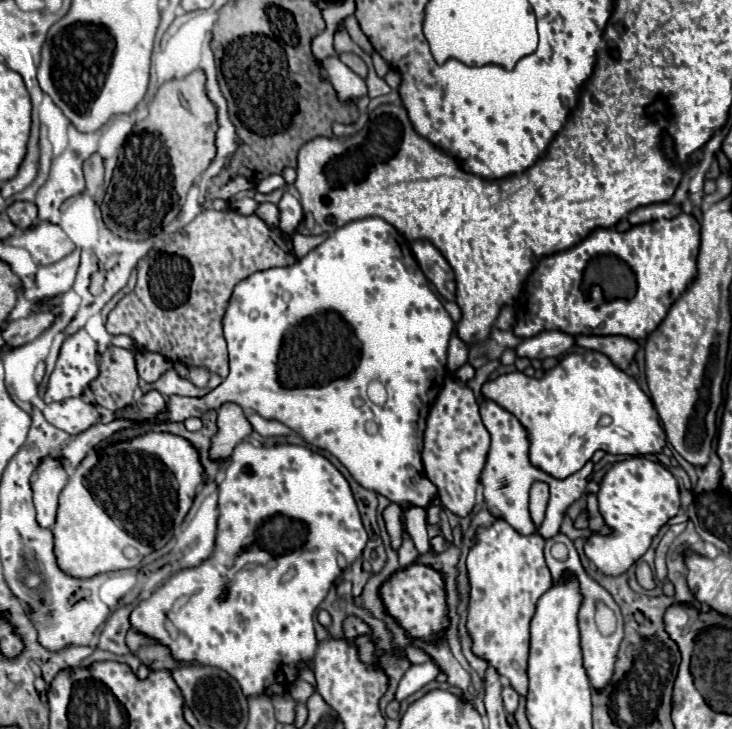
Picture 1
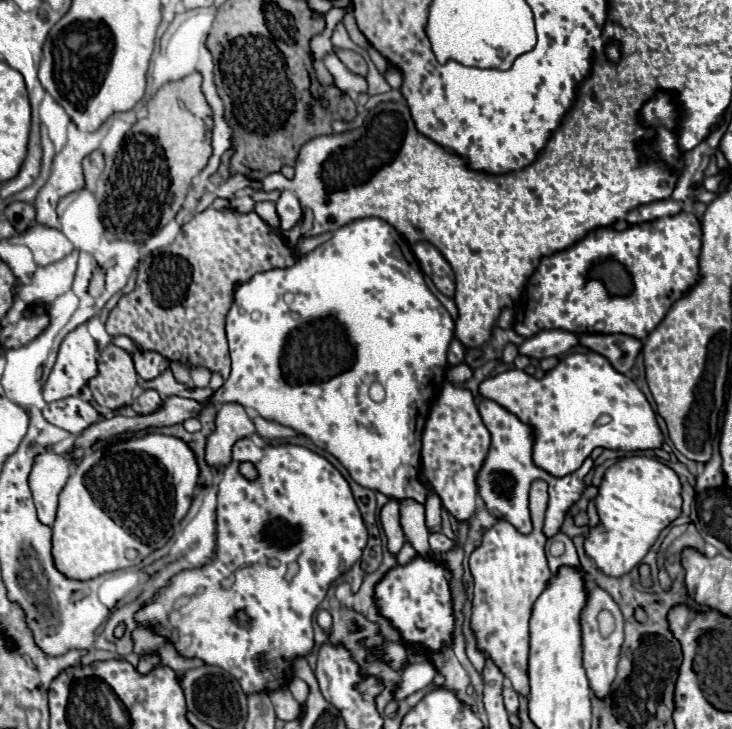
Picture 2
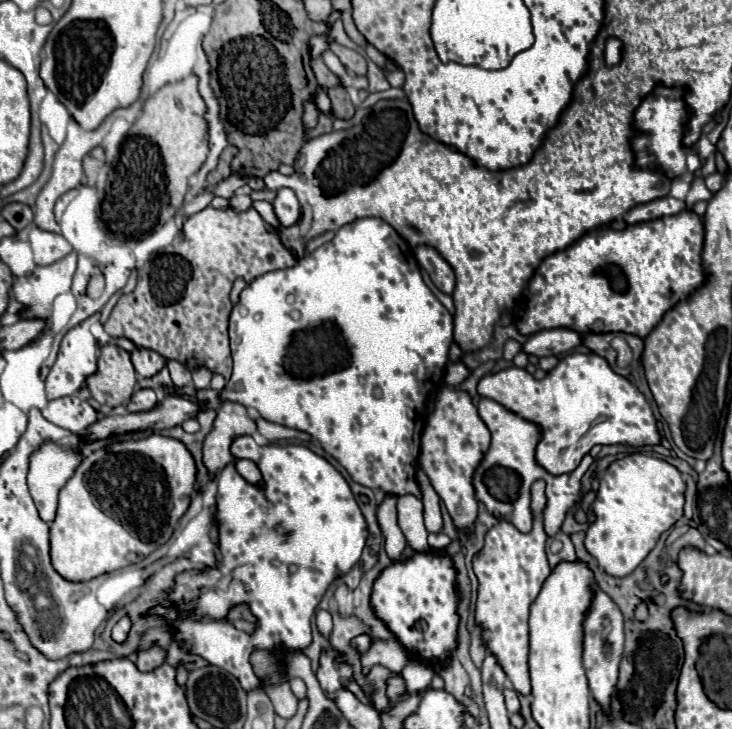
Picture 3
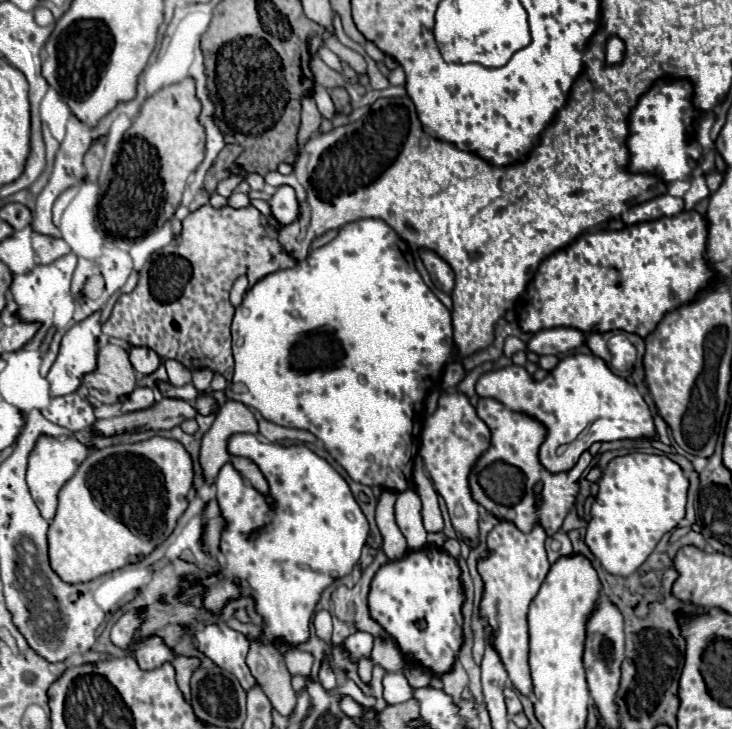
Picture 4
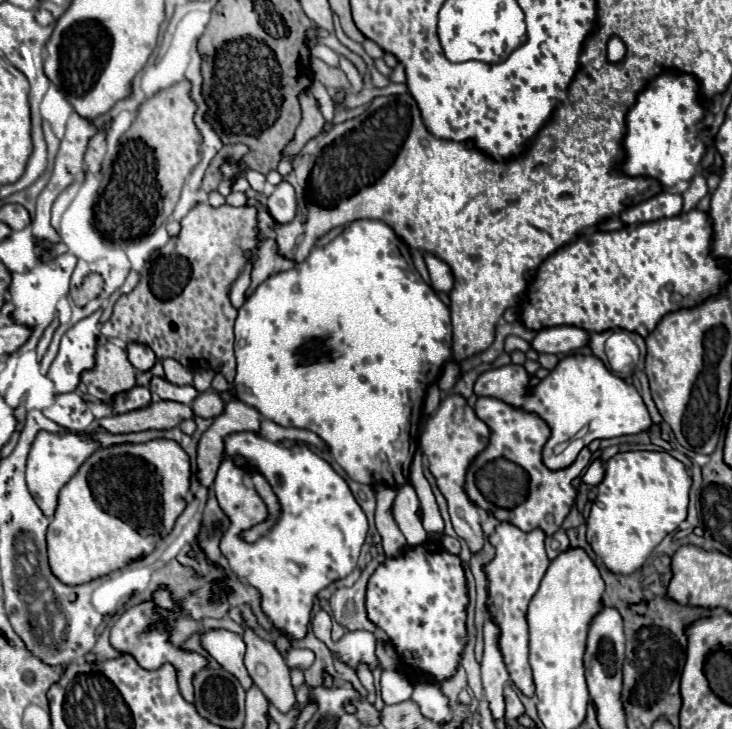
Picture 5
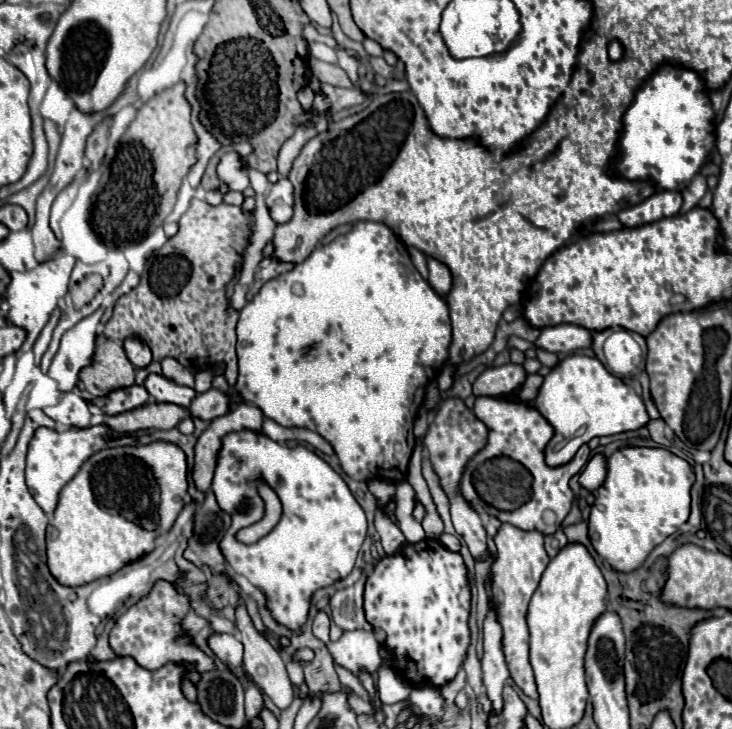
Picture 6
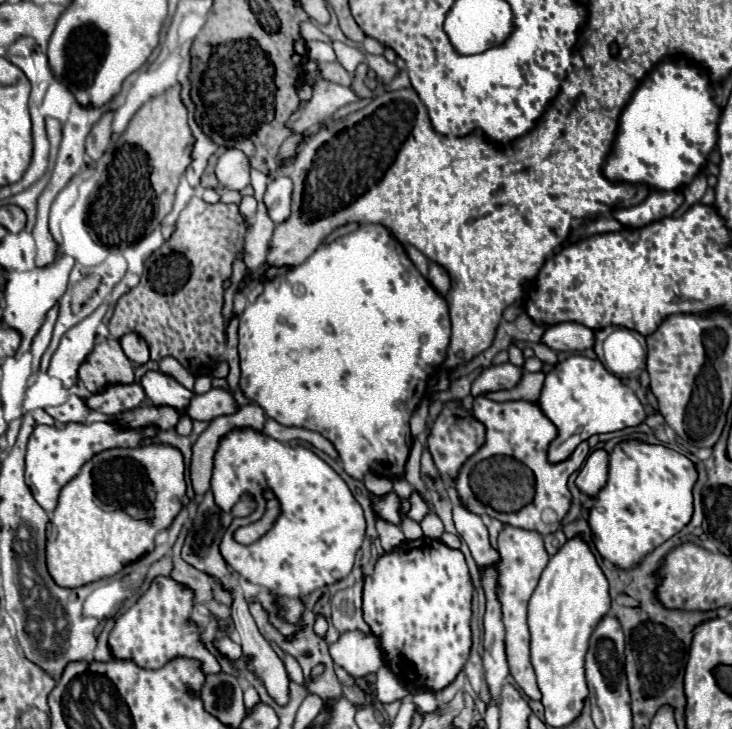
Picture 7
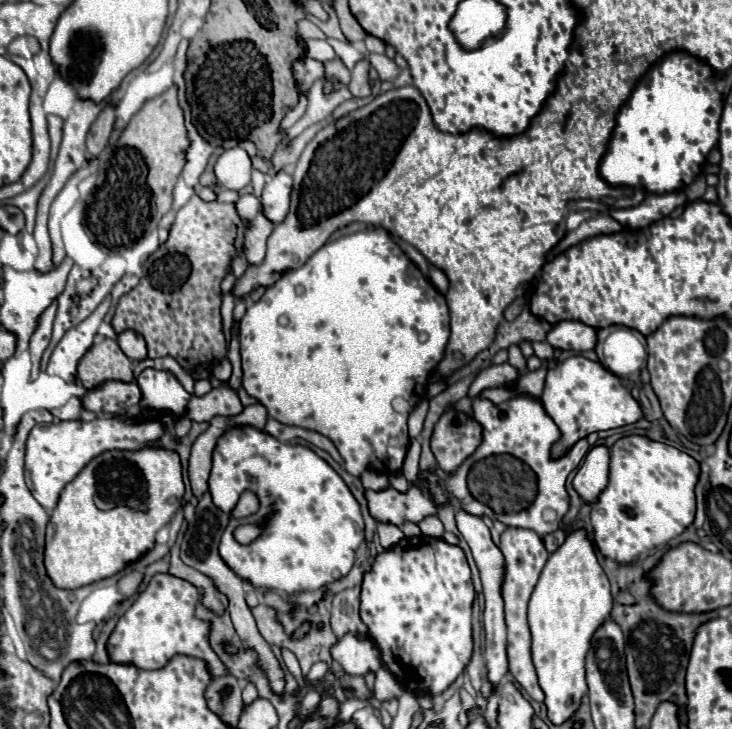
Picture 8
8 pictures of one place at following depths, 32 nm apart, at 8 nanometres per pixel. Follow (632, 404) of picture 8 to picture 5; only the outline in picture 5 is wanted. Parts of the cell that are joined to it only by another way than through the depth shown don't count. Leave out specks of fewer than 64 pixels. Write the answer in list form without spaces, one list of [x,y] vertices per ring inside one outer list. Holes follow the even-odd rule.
[[[570,354],[562,358],[558,366],[536,386],[530,384],[524,366],[508,364],[494,368],[476,380],[474,392],[476,396],[492,396],[506,402],[508,406],[534,412],[548,424],[550,438],[542,448],[542,460],[550,470],[564,470],[572,466],[580,450],[592,440],[630,436],[650,432],[652,428],[648,408],[638,390],[612,374],[596,356]],[[558,444],[564,444],[566,450],[554,450]]]

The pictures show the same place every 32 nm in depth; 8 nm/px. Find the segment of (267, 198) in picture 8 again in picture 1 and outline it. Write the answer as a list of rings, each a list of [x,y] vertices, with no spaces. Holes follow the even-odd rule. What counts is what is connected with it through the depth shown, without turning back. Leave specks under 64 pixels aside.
[[[284,192],[282,200],[278,202],[278,208],[280,208],[280,230],[284,234],[296,232],[296,228],[304,220],[304,210],[300,200],[292,192]]]

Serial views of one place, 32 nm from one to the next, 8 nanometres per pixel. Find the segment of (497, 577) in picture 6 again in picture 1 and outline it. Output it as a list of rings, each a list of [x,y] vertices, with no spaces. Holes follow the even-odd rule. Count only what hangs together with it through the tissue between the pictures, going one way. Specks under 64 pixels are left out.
[[[535,482],[529,493],[529,510],[533,515],[533,522],[540,524],[544,520],[549,499],[549,487],[544,482]],[[496,520],[492,526],[478,526],[472,548],[466,558],[466,570],[470,580],[470,602],[468,602],[468,616],[466,616],[466,630],[472,640],[472,652],[482,658],[488,666],[496,668],[500,676],[506,676],[512,688],[518,694],[526,694],[528,690],[528,664],[530,648],[530,620],[536,612],[536,602],[540,596],[552,586],[550,571],[546,568],[544,558],[545,539],[532,534],[522,536],[518,534],[508,522]]]

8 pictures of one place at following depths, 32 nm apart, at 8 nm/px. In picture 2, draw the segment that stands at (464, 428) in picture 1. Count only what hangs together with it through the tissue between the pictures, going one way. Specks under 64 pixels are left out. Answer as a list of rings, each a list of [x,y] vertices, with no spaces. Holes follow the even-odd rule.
[[[452,340],[450,342],[450,348],[448,348],[448,364],[450,366],[458,366],[464,362],[464,356],[466,356],[466,348],[464,344],[460,344],[460,340]],[[446,382],[426,420],[422,436],[422,472],[440,496],[442,506],[458,520],[470,520],[476,512],[476,472],[480,472],[488,448],[490,432],[478,414],[472,392]]]

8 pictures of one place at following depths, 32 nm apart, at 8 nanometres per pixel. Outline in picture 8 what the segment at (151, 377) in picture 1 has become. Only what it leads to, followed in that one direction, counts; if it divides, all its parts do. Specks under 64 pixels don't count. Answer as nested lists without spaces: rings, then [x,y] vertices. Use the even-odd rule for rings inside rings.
[[[126,330],[126,332],[122,332],[122,334],[116,338],[116,342],[120,344],[122,352],[124,352],[130,360],[140,362],[140,360],[146,360],[146,358],[148,358],[146,342],[144,342],[144,338],[142,338],[138,332]]]

